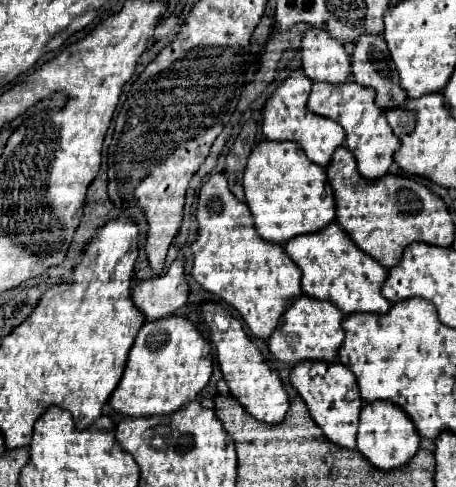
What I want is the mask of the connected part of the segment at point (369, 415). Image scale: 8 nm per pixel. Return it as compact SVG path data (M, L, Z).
M370 402L364 404L360 412L358 428L358 450L380 470L392 470L404 466L420 448L420 434L406 412L390 402Z

